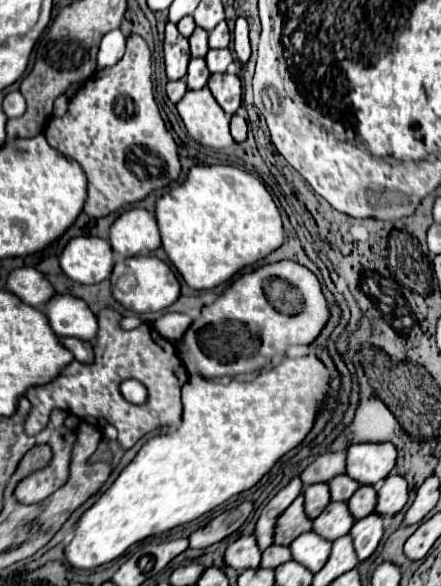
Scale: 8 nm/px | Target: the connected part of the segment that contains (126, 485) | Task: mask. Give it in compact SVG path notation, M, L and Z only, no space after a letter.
M317 356L283 358L279 366L259 374L251 382L219 384L191 374L183 386L183 420L175 434L153 436L121 472L115 484L89 508L75 528L75 538L65 548L65 556L75 568L91 570L119 558L129 546L143 538L173 530L211 512L235 494L253 488L281 456L297 448L311 432L325 400L331 392L331 374Z

